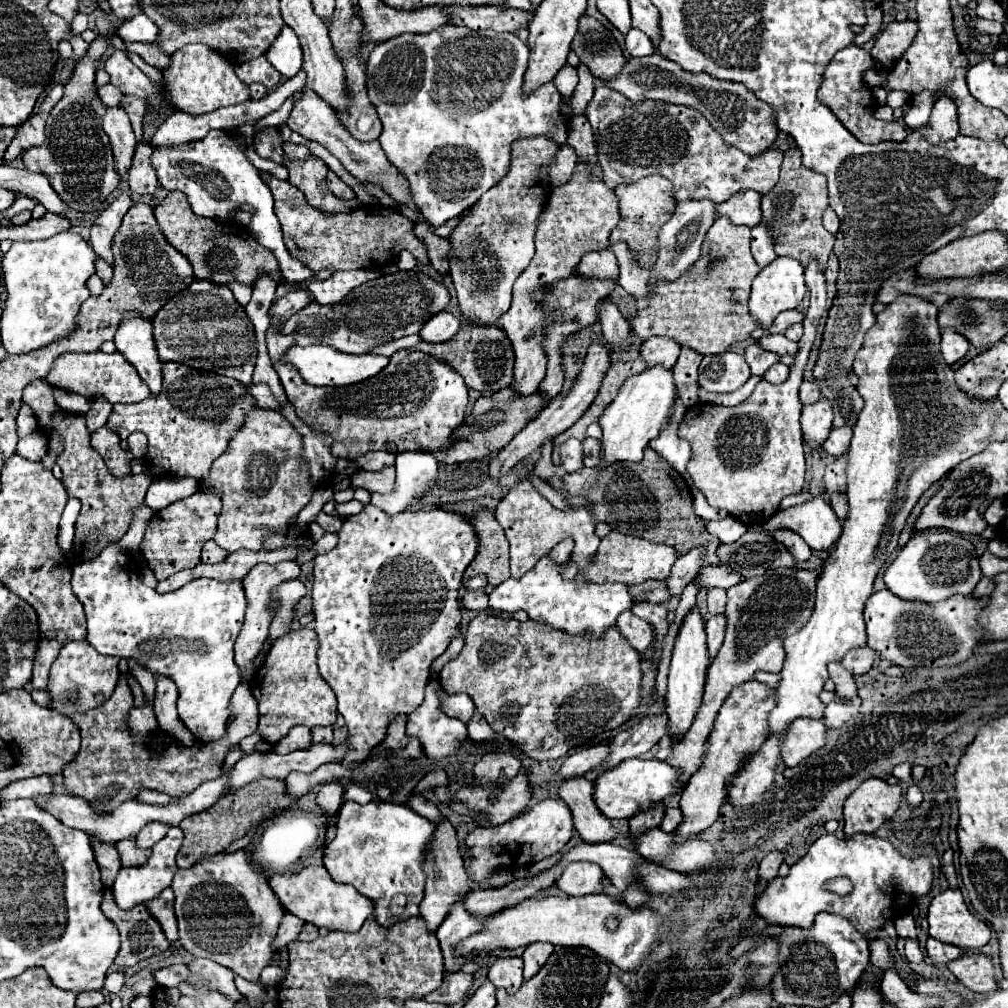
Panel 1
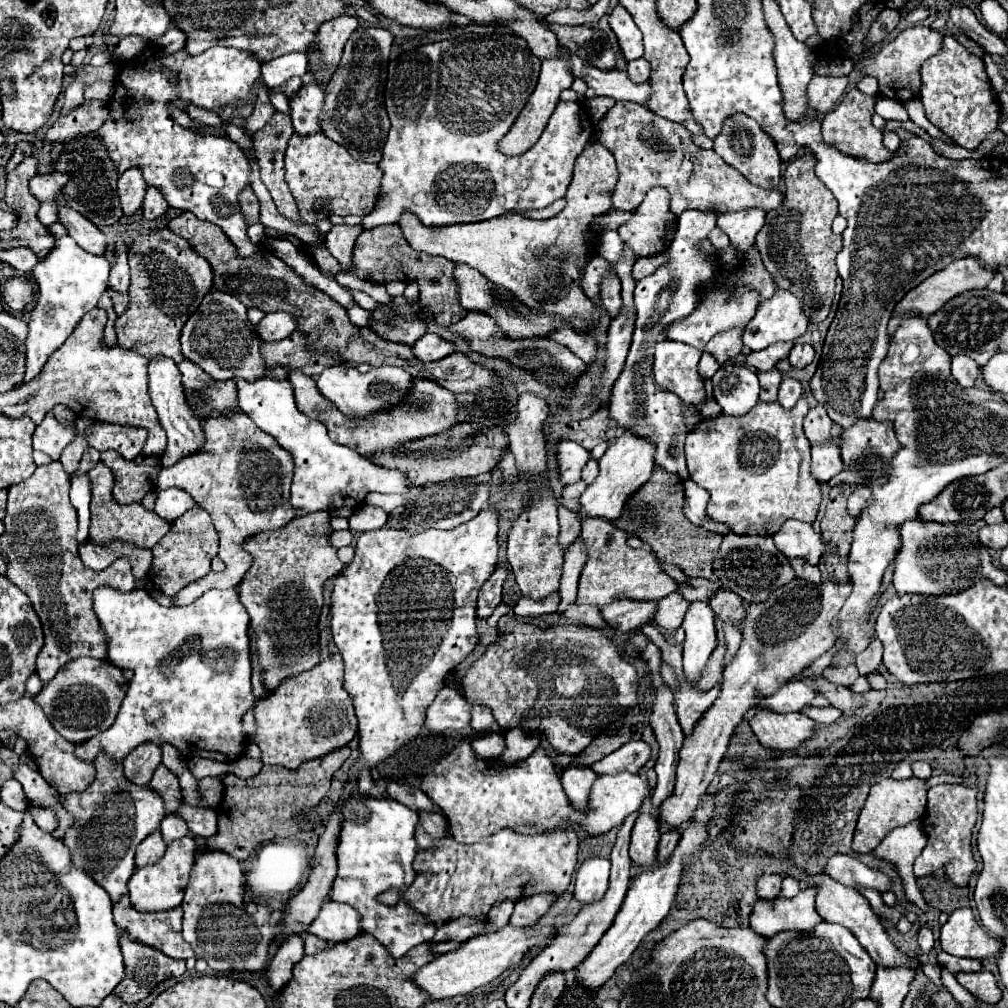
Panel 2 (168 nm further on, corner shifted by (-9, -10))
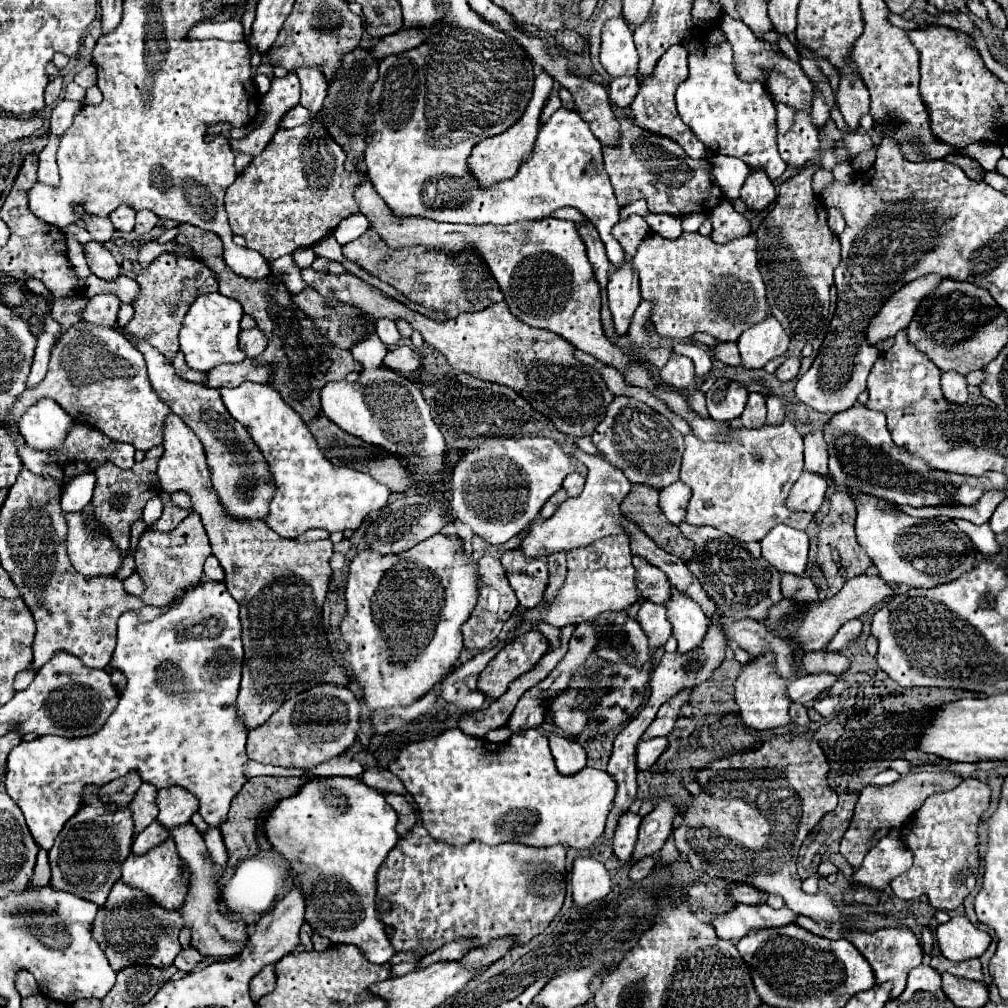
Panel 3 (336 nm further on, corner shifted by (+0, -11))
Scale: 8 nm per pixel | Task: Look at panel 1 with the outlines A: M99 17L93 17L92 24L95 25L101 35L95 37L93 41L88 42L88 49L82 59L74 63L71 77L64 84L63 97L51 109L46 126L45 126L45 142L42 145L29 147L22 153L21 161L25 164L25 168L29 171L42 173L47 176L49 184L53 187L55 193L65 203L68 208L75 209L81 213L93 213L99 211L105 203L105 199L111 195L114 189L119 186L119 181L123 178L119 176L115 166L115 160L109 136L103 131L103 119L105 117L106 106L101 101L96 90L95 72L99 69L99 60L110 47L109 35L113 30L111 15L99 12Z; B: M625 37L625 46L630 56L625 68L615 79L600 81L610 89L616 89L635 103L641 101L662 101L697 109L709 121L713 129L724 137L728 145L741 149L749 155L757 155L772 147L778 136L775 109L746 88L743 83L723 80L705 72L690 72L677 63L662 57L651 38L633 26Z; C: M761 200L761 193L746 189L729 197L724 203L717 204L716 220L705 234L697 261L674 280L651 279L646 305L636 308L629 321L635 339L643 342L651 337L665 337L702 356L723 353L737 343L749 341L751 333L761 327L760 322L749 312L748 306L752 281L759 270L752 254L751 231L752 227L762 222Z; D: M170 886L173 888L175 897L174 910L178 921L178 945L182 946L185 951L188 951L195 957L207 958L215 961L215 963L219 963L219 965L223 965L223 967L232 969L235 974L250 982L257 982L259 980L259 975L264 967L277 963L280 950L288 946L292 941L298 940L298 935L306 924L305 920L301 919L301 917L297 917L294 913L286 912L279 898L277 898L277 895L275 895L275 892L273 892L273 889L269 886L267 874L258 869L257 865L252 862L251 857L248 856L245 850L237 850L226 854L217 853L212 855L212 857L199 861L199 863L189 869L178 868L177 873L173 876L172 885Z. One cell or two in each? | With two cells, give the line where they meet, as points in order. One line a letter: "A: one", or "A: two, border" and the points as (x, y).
A: one
B: two, border (657, 51), (640, 57), (630, 56)
C: two, border (716, 218), (725, 215), (732, 222), (746, 224), (751, 228)
D: two, border (286, 912), (282, 916), (273, 943), (273, 948), (278, 953)

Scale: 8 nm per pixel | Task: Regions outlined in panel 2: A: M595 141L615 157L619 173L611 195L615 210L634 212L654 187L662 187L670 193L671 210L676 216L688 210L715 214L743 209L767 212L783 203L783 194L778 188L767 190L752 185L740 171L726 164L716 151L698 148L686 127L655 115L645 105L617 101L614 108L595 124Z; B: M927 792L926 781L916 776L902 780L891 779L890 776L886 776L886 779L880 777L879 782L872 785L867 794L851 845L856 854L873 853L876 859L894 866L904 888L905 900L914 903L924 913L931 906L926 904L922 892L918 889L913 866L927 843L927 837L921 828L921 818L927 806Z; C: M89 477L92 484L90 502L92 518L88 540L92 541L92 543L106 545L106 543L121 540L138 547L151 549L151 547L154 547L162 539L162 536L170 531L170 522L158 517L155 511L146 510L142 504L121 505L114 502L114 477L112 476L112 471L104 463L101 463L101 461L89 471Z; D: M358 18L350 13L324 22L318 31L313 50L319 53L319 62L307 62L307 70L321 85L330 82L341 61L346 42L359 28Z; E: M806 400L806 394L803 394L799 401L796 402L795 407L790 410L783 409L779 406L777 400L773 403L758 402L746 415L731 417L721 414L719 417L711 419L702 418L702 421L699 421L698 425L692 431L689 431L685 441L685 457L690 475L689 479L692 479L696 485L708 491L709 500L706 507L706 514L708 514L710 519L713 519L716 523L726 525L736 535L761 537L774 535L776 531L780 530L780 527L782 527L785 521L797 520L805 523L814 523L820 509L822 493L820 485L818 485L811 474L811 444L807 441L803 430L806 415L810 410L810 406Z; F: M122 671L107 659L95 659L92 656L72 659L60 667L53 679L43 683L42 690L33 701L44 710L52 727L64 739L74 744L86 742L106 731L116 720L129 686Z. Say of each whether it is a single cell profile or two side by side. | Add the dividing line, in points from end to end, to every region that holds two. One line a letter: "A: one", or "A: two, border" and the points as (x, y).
A: one
B: two, border (920, 820), (916, 819), (904, 826), (894, 828), (873, 849), (873, 852)
C: one
D: one
E: one
F: one

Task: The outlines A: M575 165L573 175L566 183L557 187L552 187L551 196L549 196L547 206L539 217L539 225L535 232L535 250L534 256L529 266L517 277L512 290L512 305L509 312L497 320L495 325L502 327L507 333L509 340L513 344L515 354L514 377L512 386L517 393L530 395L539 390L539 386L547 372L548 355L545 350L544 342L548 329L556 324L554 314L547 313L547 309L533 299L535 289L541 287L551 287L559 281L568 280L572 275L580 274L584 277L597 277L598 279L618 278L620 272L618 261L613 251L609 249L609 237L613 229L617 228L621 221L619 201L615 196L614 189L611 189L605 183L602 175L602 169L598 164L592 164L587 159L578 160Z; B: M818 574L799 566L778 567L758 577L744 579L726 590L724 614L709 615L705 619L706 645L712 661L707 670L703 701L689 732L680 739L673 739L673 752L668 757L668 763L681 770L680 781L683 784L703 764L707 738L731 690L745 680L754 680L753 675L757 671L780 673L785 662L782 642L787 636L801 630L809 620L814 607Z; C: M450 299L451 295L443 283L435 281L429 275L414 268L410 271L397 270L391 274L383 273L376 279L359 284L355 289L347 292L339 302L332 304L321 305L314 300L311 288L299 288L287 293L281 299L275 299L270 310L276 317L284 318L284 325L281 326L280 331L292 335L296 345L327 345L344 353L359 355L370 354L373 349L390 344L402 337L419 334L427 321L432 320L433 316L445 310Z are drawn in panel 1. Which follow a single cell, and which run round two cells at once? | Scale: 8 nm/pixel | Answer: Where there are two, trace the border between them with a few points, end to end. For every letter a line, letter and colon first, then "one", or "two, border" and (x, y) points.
A: two, border (608, 248), (586, 253), (580, 259), (579, 265), (576, 268), (577, 273)
B: two, border (724, 613), (726, 624), (722, 643), (712, 660)
C: two, border (314, 300), (299, 309), (284, 320)

